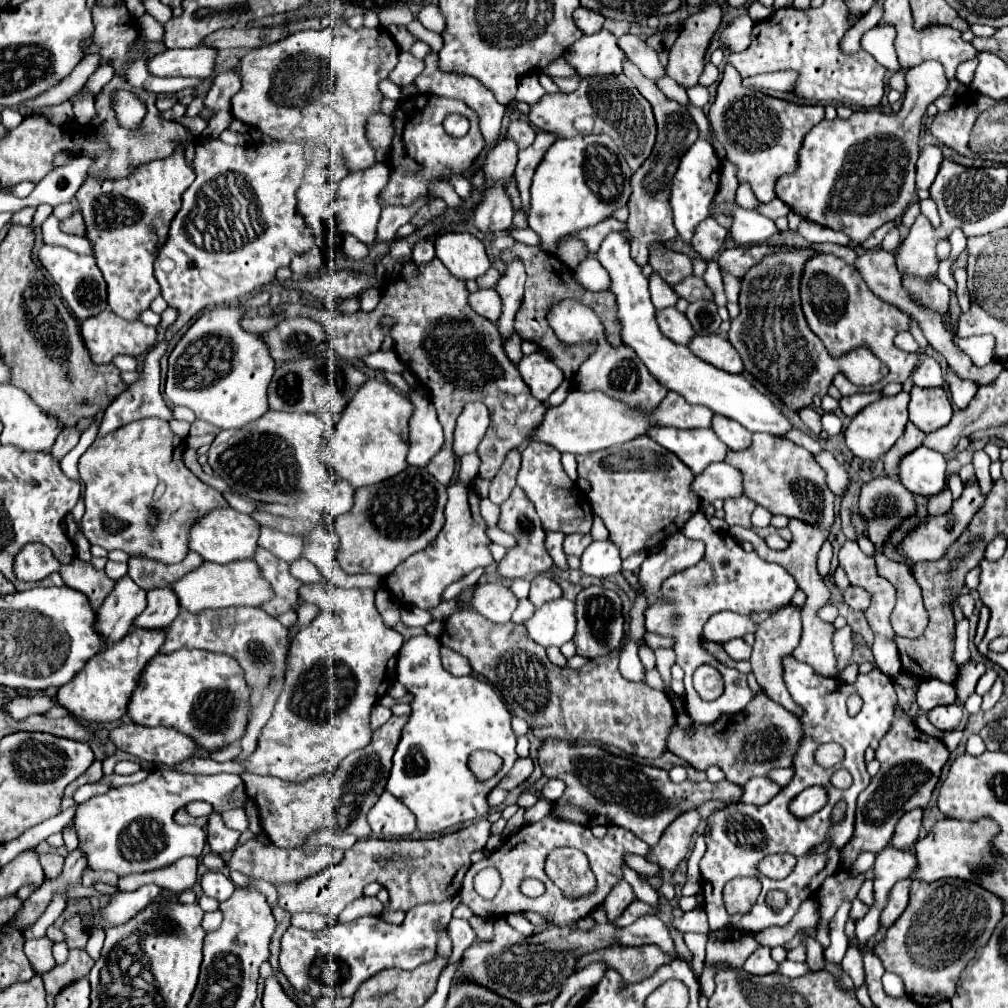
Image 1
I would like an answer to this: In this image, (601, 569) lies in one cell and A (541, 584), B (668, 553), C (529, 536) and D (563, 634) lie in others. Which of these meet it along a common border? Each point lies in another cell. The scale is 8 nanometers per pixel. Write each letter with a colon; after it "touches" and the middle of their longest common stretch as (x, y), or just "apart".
A: apart
B: apart
C: apart
D: apart

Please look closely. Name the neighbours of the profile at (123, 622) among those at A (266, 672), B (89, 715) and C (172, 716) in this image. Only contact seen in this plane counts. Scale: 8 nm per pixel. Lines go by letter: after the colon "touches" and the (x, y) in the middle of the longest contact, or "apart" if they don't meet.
A: apart
B: touches (122, 637)
C: apart

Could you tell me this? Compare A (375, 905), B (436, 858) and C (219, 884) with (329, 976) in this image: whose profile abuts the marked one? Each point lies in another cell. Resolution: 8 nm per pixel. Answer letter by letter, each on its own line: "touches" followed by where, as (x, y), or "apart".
A: touches (358, 917)
B: touches (431, 902)
C: apart

